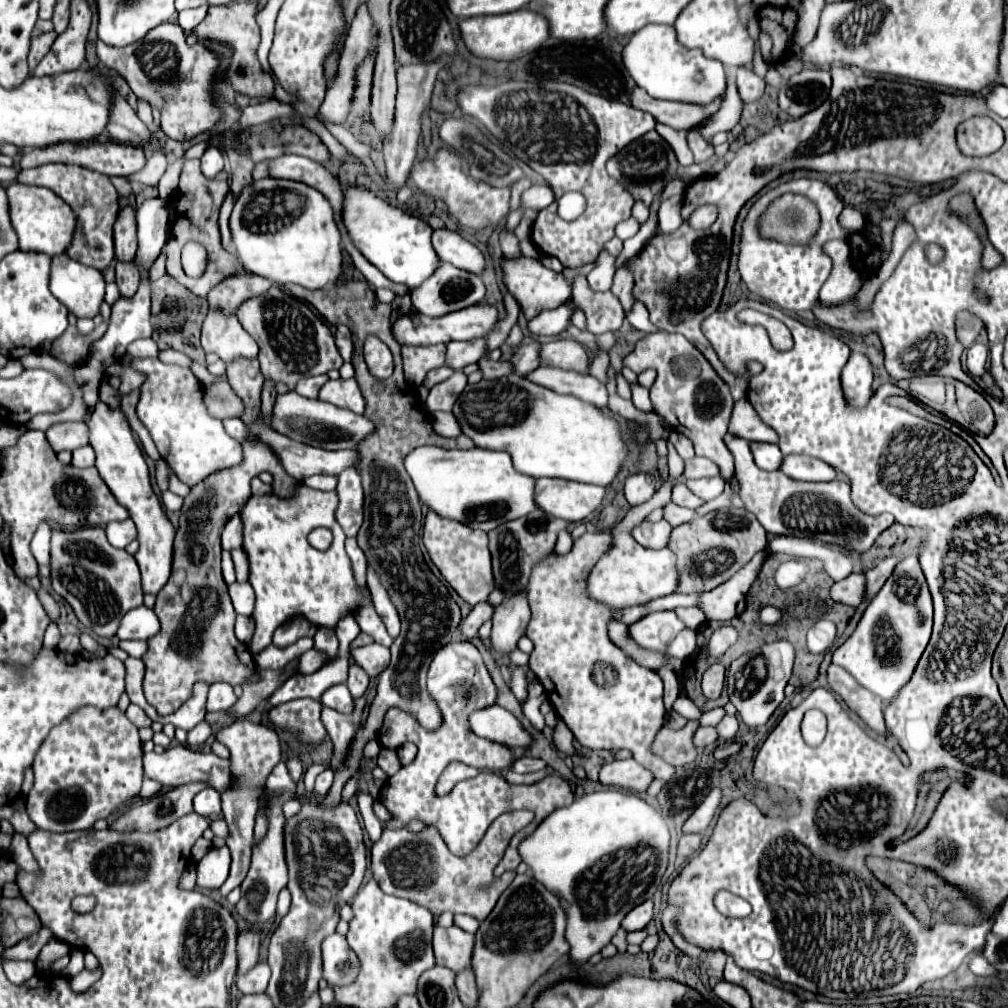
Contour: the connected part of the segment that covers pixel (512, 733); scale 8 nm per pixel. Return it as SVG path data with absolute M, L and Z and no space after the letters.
M497 704L471 712L467 720L477 736L489 738L491 742L513 748L527 748L531 744L531 736L523 730L519 720Z

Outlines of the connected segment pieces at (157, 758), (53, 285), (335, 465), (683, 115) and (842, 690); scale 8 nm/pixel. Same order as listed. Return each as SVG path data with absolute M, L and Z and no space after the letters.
M181 744L165 750L163 754L157 754L157 752L143 754L143 778L145 780L155 780L155 782L159 782L161 786L167 786L167 788L175 788L175 786L181 786L181 784L207 780L211 788L223 792L231 784L231 774L227 770L227 766L229 766L229 760L219 758L213 752L209 752L209 754L191 752L185 746L181 746Z
M67 254L51 258L49 288L77 318L93 318L105 296L103 274L93 266L83 266Z
M301 444L301 480L313 474L339 476L347 468L359 468L359 452L357 450L319 450L307 444Z
M635 88L631 100L635 108L649 112L657 122L667 124L675 130L693 130L699 126L701 120L709 118L719 110L719 106L691 106L683 102L663 102L651 98L643 88Z
M831 664L827 670L827 678L829 678L831 690L835 694L839 694L845 700L845 704L853 712L857 712L869 728L877 730L879 734L887 734L879 696L875 696L867 688L859 686L859 682L855 682L855 678L841 666Z

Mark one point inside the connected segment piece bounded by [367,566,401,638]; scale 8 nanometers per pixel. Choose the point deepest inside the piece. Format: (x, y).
(387, 612)

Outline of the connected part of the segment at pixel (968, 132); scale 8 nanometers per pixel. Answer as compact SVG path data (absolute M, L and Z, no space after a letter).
M975 116L959 124L957 142L967 156L987 156L1003 146L1003 130L987 116Z

